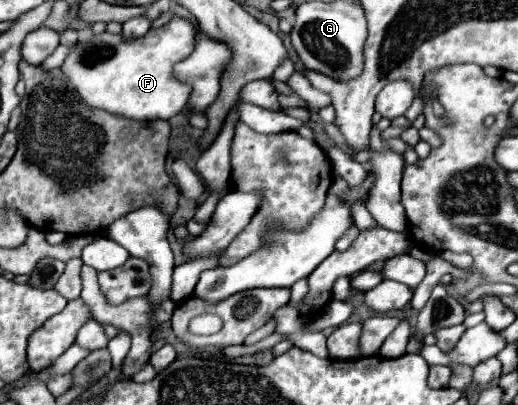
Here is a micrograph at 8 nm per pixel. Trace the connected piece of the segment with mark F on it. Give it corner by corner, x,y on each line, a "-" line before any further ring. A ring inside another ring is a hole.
173,16
165,26
157,30
149,30
143,38
137,38
131,42
123,40
121,34
103,32
103,34
85,38
75,48
71,48
71,54
67,56
61,70
67,82
79,92
83,102
93,108
101,108
111,114
119,114
119,116
133,118
133,120
157,120
157,118
169,120
171,116
179,114
189,100
191,86
173,76
173,66
185,60
193,52
195,38
197,38
195,24
181,16

